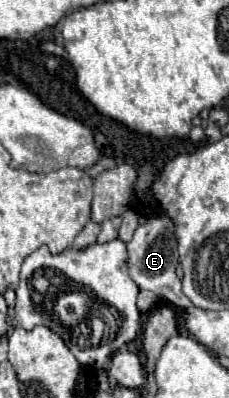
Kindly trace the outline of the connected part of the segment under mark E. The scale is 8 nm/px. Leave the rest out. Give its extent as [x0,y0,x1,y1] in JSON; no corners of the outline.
[126,215,192,309]

